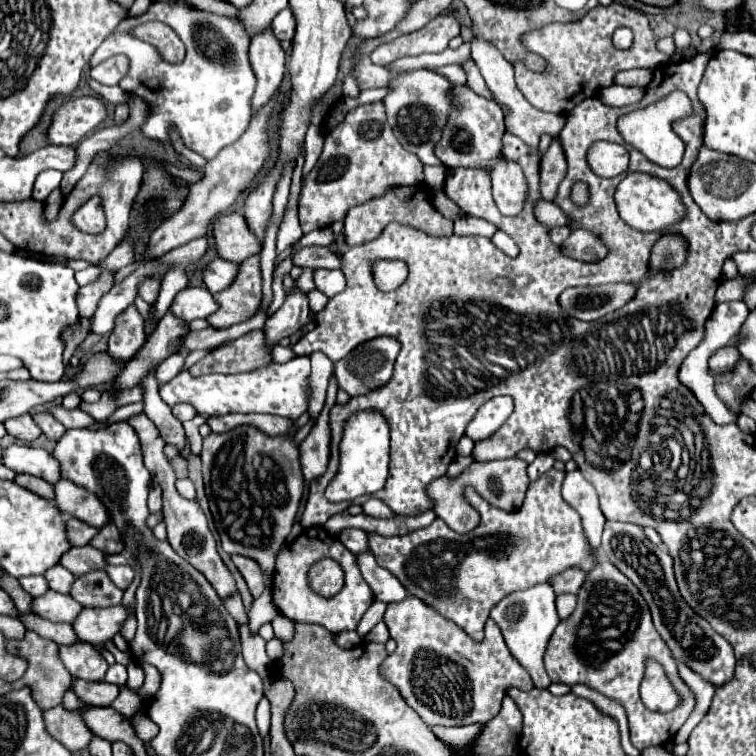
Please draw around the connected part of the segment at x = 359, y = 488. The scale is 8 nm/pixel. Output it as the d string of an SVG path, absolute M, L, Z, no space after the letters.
M373 408L357 410L343 424L343 438L339 442L339 470L335 478L329 482L325 496L331 502L343 502L381 490L381 486L385 486L389 478L389 452L391 452L389 440L391 440L391 428L381 412Z

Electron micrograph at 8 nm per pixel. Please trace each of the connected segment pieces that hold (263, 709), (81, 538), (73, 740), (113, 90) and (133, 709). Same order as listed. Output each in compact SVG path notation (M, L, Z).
M263 696L259 706L257 706L257 728L261 738L265 738L269 734L269 718L271 718L271 710L269 710L269 700Z
M77 518L65 520L65 528L67 528L67 538L69 538L71 546L85 546L97 534L97 528L87 526L85 522L81 522Z
M55 706L45 710L45 728L57 742L61 742L69 752L77 752L87 748L93 732L83 724L77 712L69 712L63 706Z
M93 80L89 83L93 91L100 95L100 97L106 102L111 104L121 104L126 103L129 95L125 93L118 85L116 86L106 86L99 84L97 81Z
M123 688L117 696L117 700L111 704L113 710L117 710L119 714L125 714L125 716L137 714L139 706L141 706L141 698L137 694L133 694L129 688Z

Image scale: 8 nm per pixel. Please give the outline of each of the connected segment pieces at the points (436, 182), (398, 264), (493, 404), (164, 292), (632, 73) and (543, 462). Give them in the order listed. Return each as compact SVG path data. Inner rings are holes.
M425 166L425 182L433 190L441 190L447 178L447 168L445 166Z
M379 260L373 266L373 278L379 290L391 292L407 278L407 264L401 260Z
M509 396L491 398L477 410L465 432L471 440L479 440L479 438L483 440L491 436L509 418L511 412L513 412L513 400Z
M172 266L161 280L158 299L155 303L155 320L159 322L168 311L175 295L186 288L188 279L183 266Z
M647 68L627 70L627 72L617 74L615 84L621 84L621 86L641 86L641 88L645 88L651 82L651 78L653 78L653 72L647 70Z
M547 452L545 456L543 454L537 454L537 458L529 464L529 468L527 468L527 472L529 472L529 478L531 480L537 480L541 474L545 474L547 470L551 470L553 468L553 456Z

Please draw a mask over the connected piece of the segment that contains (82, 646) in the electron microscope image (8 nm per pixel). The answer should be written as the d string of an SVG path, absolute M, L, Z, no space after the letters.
M75 642L73 646L59 646L59 658L73 678L101 682L107 670L105 658L95 650L95 646L85 642Z

